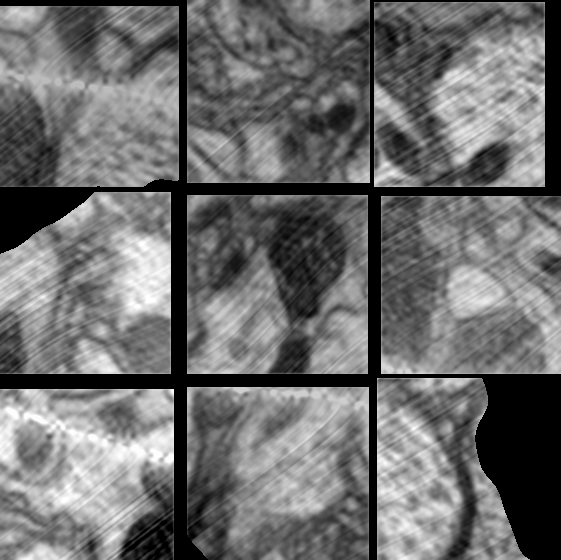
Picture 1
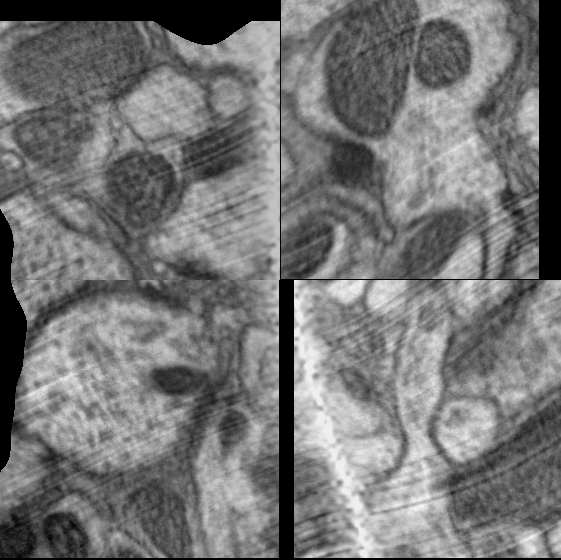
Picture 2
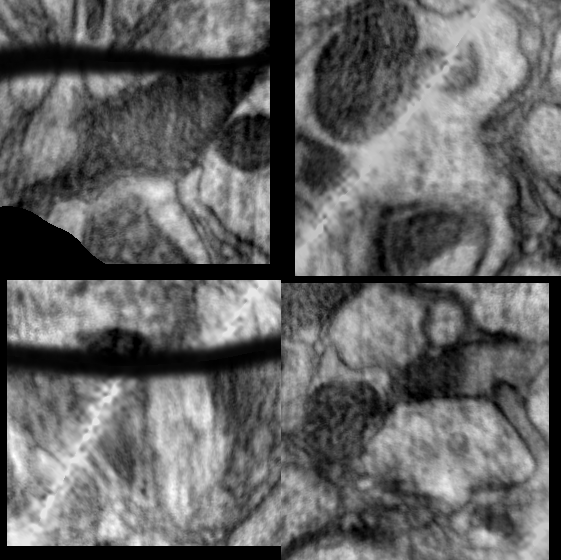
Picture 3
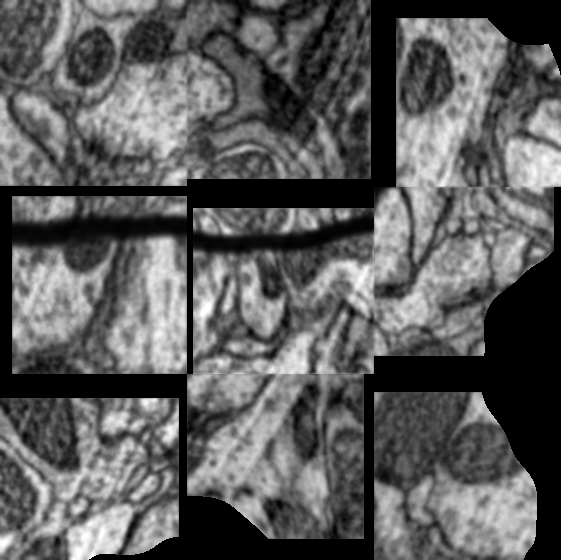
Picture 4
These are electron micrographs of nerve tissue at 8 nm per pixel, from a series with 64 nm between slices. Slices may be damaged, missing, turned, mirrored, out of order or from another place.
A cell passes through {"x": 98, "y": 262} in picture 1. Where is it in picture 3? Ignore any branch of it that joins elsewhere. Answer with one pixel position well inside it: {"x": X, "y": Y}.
{"x": 217, "y": 509}

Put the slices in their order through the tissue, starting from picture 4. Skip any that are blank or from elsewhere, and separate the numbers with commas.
4, 2, 3, 1

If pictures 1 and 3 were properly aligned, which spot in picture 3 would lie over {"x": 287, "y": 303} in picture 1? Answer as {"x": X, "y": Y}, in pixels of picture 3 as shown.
{"x": 383, "y": 418}

